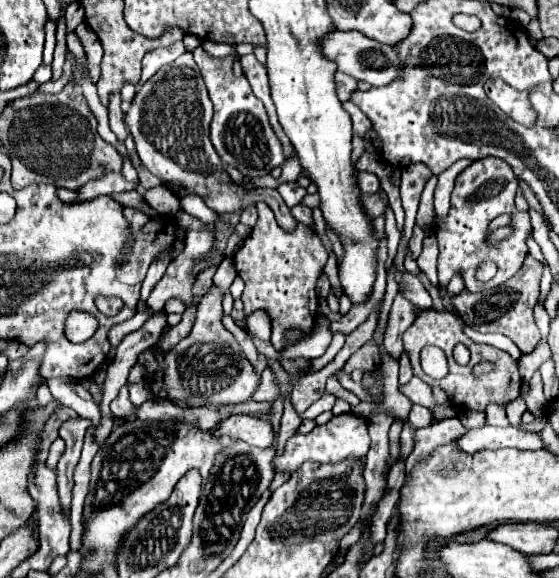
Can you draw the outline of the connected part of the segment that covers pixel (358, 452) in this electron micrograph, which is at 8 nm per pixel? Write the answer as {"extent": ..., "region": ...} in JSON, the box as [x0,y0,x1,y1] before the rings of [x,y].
{"extent":[274,414,370,472],"region":[[[342,414],[342,416],[334,416],[330,422],[326,422],[324,426],[316,426],[312,432],[308,434],[296,434],[286,442],[284,454],[274,458],[274,470],[282,472],[294,472],[296,468],[300,468],[302,462],[306,460],[314,460],[314,462],[322,462],[322,464],[332,464],[332,462],[340,462],[348,456],[356,456],[356,458],[364,458],[364,452],[368,452],[370,448],[370,436],[368,436],[368,428],[366,428],[366,420],[352,416],[352,414]]]}

